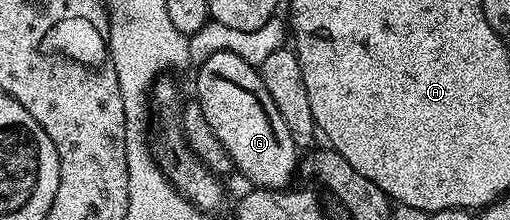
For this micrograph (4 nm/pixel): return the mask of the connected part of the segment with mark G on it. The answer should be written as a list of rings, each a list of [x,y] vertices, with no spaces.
[[[221,50],[196,66],[195,72],[195,99],[203,107],[203,115],[207,115],[207,123],[211,123],[211,131],[215,131],[219,143],[231,151],[234,170],[262,189],[286,188],[292,182],[289,180],[293,172],[298,172],[299,150],[267,87],[263,87],[260,68],[229,50]]]

